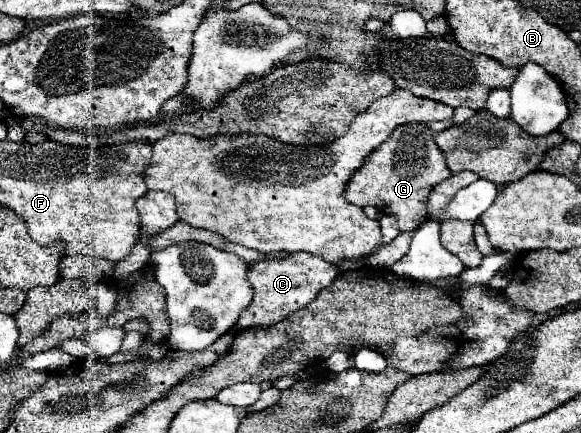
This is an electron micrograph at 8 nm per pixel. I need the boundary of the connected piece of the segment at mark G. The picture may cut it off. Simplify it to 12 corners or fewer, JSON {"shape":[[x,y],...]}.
{"shape":[[422,122],[396,126],[344,198],[426,222],[430,190],[450,178]]}

